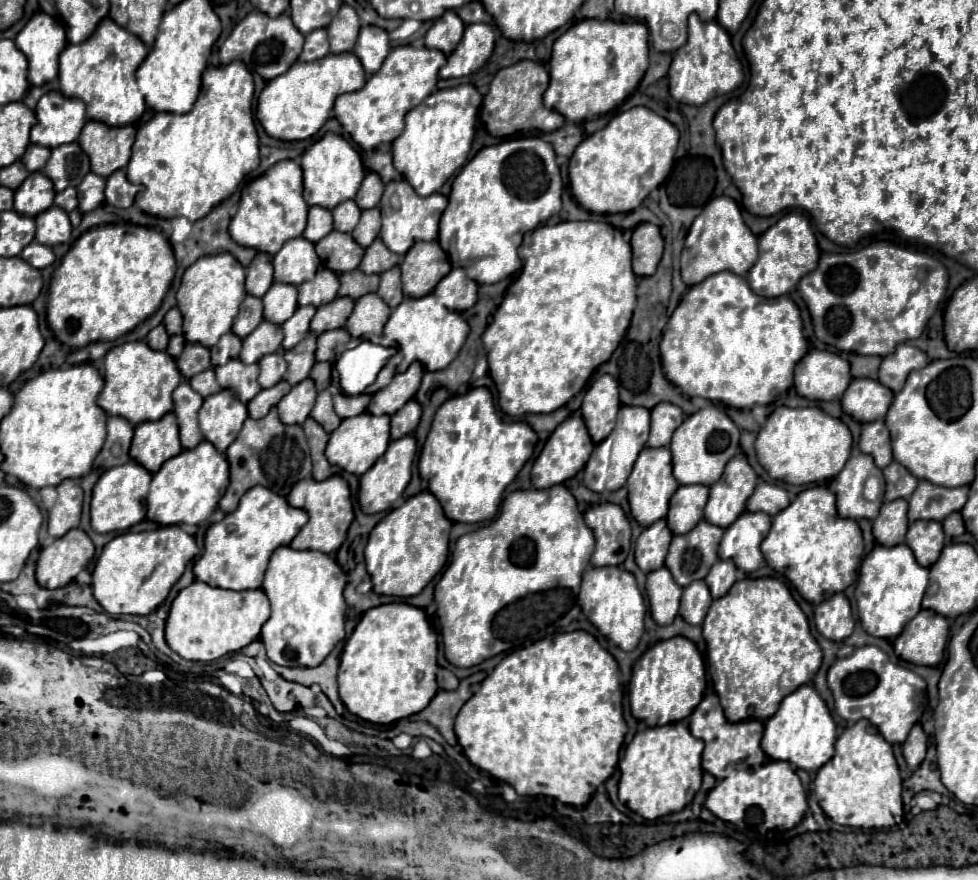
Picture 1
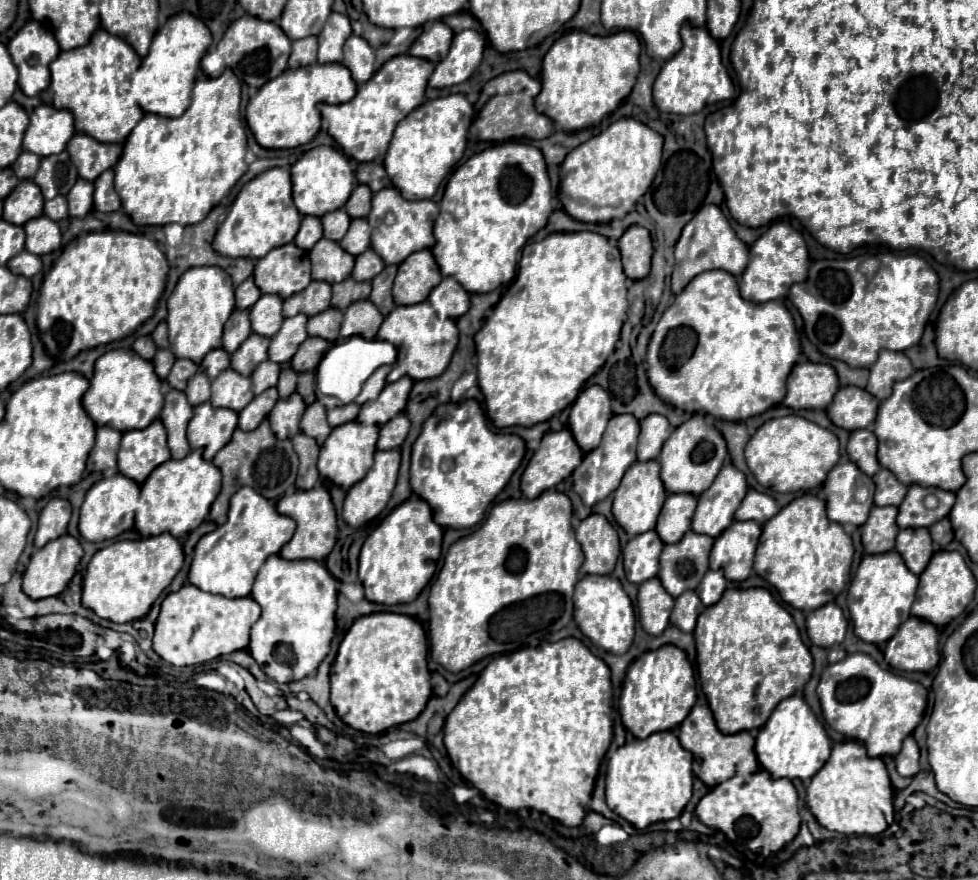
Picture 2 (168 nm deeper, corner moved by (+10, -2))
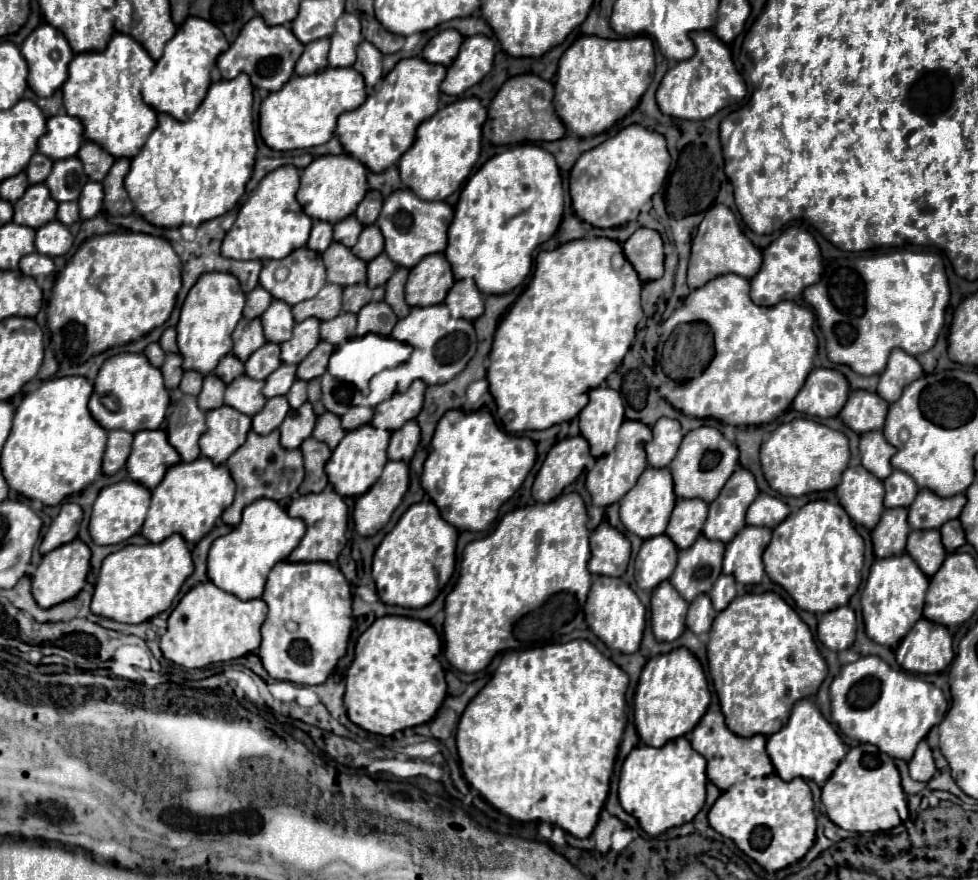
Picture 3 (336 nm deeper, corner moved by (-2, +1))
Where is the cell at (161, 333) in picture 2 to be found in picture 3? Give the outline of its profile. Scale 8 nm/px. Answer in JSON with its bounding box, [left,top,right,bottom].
[159,327,179,353]

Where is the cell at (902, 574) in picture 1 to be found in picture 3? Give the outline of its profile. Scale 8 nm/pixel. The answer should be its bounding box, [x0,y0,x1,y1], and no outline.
[861,553,929,647]

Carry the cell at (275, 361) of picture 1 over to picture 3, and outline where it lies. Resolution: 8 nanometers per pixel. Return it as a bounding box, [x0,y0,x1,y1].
[263,363,297,397]

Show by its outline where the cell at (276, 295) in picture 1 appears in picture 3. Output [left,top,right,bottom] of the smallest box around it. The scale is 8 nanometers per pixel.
[261,299,295,343]

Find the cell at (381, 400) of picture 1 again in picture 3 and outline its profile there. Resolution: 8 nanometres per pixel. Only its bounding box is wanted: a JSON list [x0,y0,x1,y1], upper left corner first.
[371,379,427,431]

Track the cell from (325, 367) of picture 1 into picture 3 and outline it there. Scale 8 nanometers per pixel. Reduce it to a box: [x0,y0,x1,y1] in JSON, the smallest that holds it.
[309,379,323,413]

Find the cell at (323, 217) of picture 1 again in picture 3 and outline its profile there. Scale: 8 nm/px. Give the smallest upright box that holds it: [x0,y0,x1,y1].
[307,221,333,253]

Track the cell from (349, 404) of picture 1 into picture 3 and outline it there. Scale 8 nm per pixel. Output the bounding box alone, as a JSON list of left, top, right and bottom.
[341,407,373,431]

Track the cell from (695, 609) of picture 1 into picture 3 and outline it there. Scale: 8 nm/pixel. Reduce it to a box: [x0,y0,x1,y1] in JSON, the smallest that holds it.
[687,595,717,633]

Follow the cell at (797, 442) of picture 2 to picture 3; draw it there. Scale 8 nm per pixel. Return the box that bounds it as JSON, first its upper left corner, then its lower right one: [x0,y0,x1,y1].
[761,419,849,497]

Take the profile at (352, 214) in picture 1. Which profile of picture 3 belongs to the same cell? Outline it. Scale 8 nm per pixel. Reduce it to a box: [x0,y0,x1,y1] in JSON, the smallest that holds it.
[333,215,363,247]

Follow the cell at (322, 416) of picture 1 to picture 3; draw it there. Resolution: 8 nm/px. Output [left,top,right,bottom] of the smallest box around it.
[313,411,345,449]

